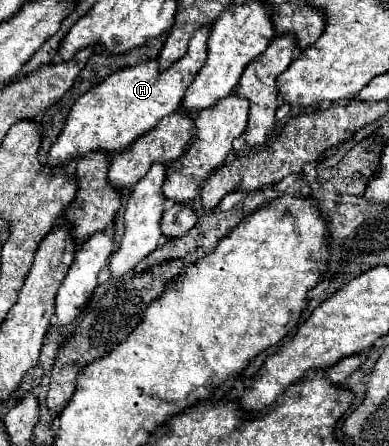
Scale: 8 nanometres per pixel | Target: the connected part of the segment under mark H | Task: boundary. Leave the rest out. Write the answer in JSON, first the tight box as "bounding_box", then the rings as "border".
{"bounding_box":[48,26,210,166],"border":[[[210,26],[198,28],[192,38],[186,56],[176,60],[170,68],[160,70],[156,60],[148,60],[138,66],[122,68],[110,74],[104,82],[88,90],[76,100],[66,120],[66,126],[54,146],[50,148],[48,166],[62,166],[74,156],[84,156],[94,150],[104,150],[110,154],[128,148],[140,134],[152,130],[164,116],[176,112],[184,98],[186,88],[192,84],[194,76],[206,62],[208,56],[208,36]]]}

